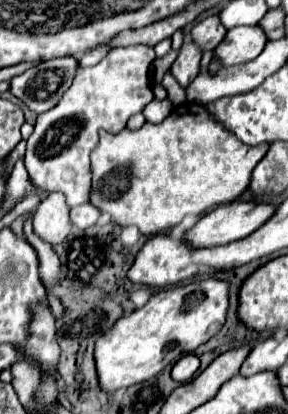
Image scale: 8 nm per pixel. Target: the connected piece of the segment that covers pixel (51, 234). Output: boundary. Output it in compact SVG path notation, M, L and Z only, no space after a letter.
M51 192L49 198L45 198L33 214L33 232L41 240L55 246L65 240L69 230L71 230L69 206L65 204L63 194Z

